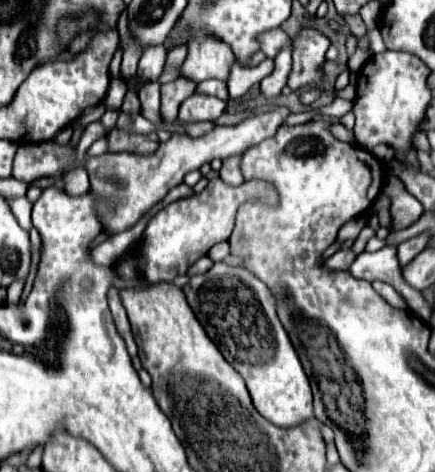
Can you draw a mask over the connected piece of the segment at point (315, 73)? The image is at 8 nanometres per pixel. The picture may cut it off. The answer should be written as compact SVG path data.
M301 29L293 39L293 69L289 73L289 89L297 91L307 85L323 85L325 53L331 41L315 29Z

